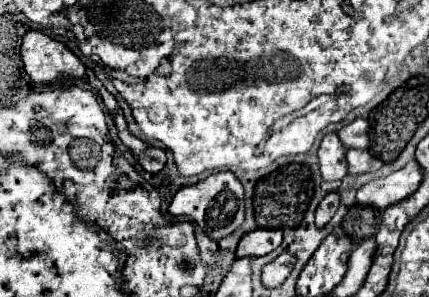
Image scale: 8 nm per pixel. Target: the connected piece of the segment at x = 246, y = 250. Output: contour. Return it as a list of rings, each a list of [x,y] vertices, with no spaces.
[[[255,229],[249,231],[237,247],[237,257],[261,257],[269,251],[277,249],[283,241],[283,233],[279,229]]]

